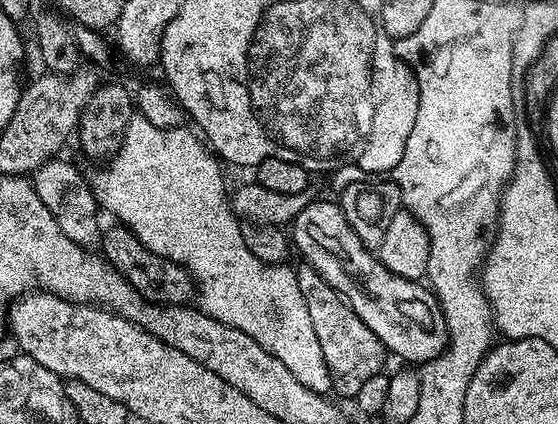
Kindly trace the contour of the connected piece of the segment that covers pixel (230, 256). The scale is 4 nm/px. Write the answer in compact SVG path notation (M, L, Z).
M134 114L131 126L127 126L124 144L105 166L109 168L91 176L91 187L98 205L117 216L113 218L123 218L125 227L130 228L140 240L157 240L155 251L160 256L182 264L193 275L199 300L201 296L199 307L202 312L255 338L255 342L259 342L263 350L275 354L275 358L279 358L279 362L283 362L283 366L287 366L287 370L291 370L291 374L295 374L303 386L322 394L328 393L331 378L327 362L323 362L323 350L319 350L319 338L315 338L315 326L311 326L307 302L303 302L303 294L299 294L296 271L285 264L259 262L259 258L247 250L241 233L242 221L233 213L227 188L225 192L218 157L206 147L196 131L185 131L181 128L159 130L159 126L147 122L147 118Z

